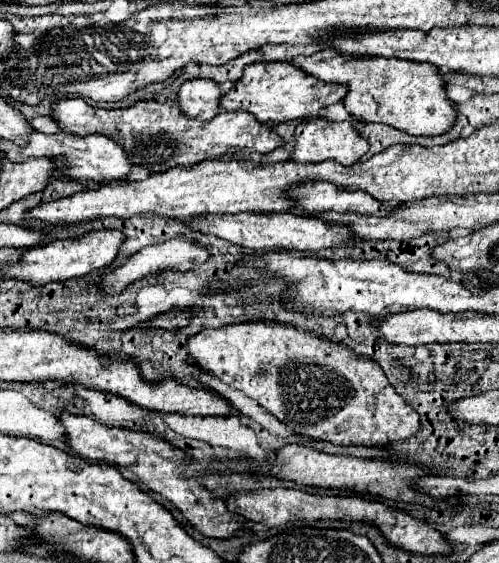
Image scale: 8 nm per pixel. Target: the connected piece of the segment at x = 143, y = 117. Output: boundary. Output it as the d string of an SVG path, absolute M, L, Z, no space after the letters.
M61 98L51 104L51 118L63 132L77 136L103 134L125 148L133 164L145 166L151 172L163 172L175 166L193 166L221 154L251 154L257 144L257 154L267 154L281 146L283 140L271 130L257 122L247 112L219 112L213 120L201 122L187 118L179 112L173 100L139 100L127 108L93 108L83 98Z

